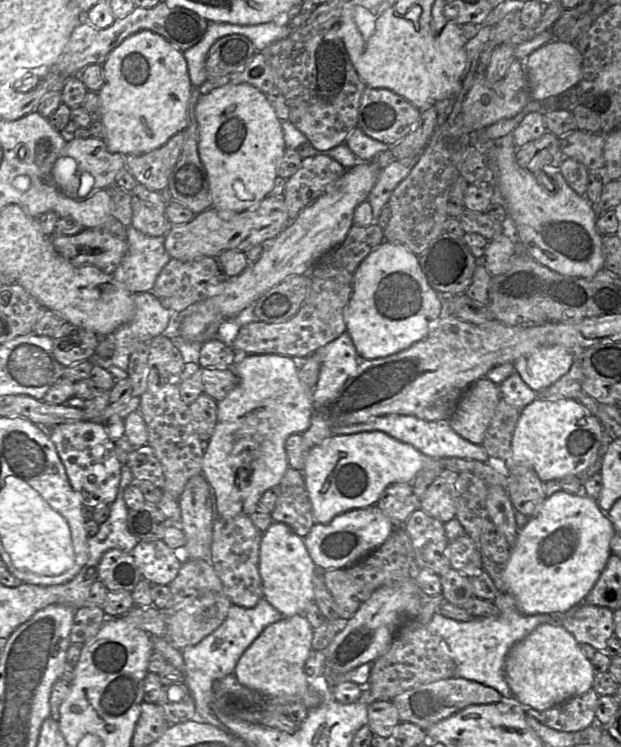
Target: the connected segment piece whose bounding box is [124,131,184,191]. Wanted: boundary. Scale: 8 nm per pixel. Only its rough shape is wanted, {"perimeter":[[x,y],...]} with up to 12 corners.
{"perimeter":[[184,131],[142,155],[124,155],[125,168],[149,190],[167,187]]}

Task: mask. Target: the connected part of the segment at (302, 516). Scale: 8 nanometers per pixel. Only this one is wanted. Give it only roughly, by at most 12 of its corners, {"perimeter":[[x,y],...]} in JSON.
{"perimeter":[[289,467],[271,513],[305,538],[315,519],[303,473]]}

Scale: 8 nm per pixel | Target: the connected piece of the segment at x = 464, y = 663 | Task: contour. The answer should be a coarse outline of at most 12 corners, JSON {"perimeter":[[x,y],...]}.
{"perimeter":[[509,592],[496,617],[457,621],[434,613],[455,677],[517,699],[507,653],[553,614],[522,614]]}

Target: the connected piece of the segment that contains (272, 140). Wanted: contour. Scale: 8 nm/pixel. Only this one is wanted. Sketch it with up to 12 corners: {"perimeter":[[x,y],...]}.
{"perimeter":[[206,88],[195,108],[212,207],[273,189],[286,149],[265,93]]}

